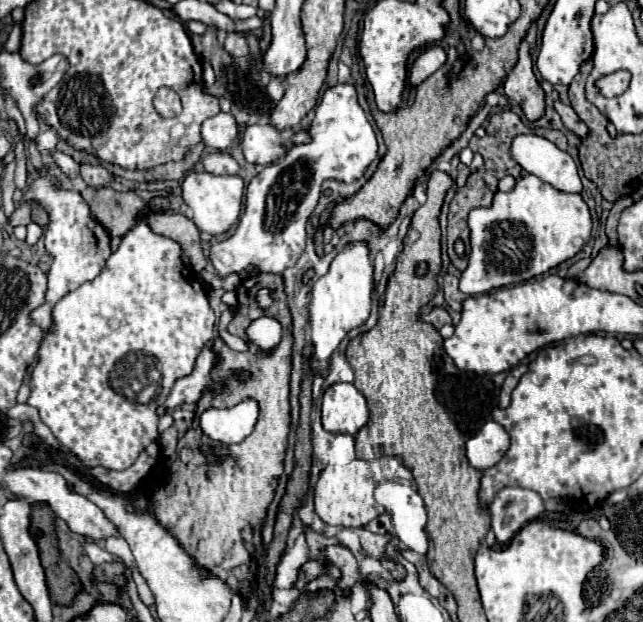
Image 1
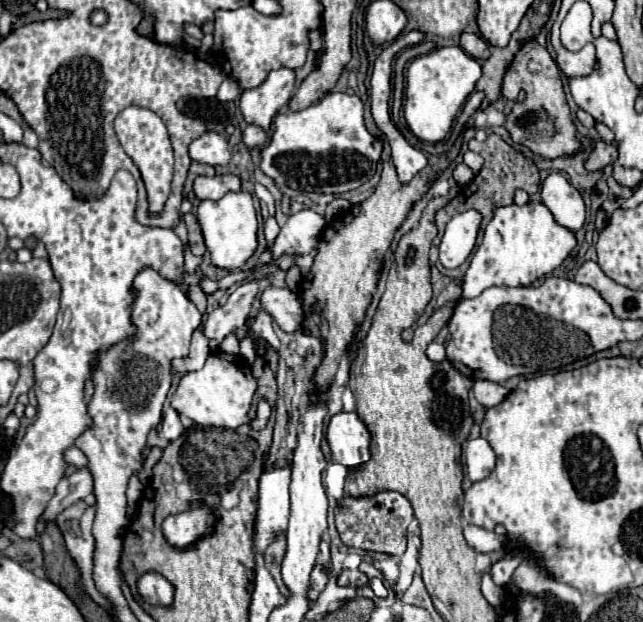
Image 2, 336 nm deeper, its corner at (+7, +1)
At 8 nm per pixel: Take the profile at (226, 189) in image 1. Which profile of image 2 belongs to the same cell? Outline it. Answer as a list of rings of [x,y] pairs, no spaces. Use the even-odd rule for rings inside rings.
[[[247,191],[227,193],[219,201],[201,201],[197,209],[197,219],[203,229],[207,251],[211,253],[211,263],[219,269],[235,271],[241,269],[257,251],[257,213],[253,207],[253,197]]]

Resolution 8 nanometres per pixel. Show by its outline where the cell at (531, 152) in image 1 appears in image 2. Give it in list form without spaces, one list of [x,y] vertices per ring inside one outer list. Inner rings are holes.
[[[551,173],[541,185],[541,201],[553,213],[555,221],[573,233],[585,223],[585,203],[581,193],[559,173]]]

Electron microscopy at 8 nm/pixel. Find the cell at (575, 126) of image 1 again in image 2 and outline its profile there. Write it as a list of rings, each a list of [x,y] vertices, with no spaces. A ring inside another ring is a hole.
[[[595,141],[593,143],[589,161],[587,161],[587,171],[603,171],[607,165],[613,165],[617,161],[617,147],[605,141]]]

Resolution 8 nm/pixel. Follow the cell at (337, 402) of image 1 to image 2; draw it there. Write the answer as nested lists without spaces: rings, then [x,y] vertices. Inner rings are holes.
[[[337,413],[331,417],[327,429],[327,443],[333,453],[333,461],[355,469],[369,461],[371,435],[357,413]]]

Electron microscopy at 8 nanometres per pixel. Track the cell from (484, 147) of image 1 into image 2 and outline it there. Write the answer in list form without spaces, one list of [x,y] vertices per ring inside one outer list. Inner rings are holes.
[[[491,133],[491,135],[483,141],[483,143],[479,143],[477,139],[471,139],[471,141],[469,141],[469,149],[471,149],[471,151],[475,151],[475,153],[479,153],[479,155],[485,159],[485,163],[483,163],[481,171],[473,177],[473,181],[471,181],[469,185],[465,185],[465,187],[459,191],[459,195],[457,195],[455,199],[451,199],[451,201],[449,201],[449,203],[447,203],[447,205],[445,205],[445,207],[437,213],[438,234],[432,242],[432,247],[429,252],[431,265],[436,266],[443,275],[452,277],[453,279],[462,279],[469,267],[469,260],[471,260],[472,254],[465,263],[456,269],[449,270],[441,265],[438,258],[438,247],[444,235],[447,221],[449,221],[453,215],[457,215],[457,213],[461,213],[461,211],[467,211],[467,209],[477,209],[477,211],[481,211],[483,219],[481,221],[475,246],[478,247],[483,239],[485,227],[489,221],[491,221],[493,211],[495,211],[497,207],[511,205],[517,189],[523,189],[523,191],[527,191],[529,195],[533,195],[533,193],[537,193],[537,191],[539,191],[539,187],[541,187],[539,169],[535,167],[535,163],[533,163],[533,161],[529,161],[529,159],[525,159],[525,157],[523,157],[519,151],[515,151],[513,147],[509,147],[509,145],[507,145],[507,143],[505,143],[499,135]]]

